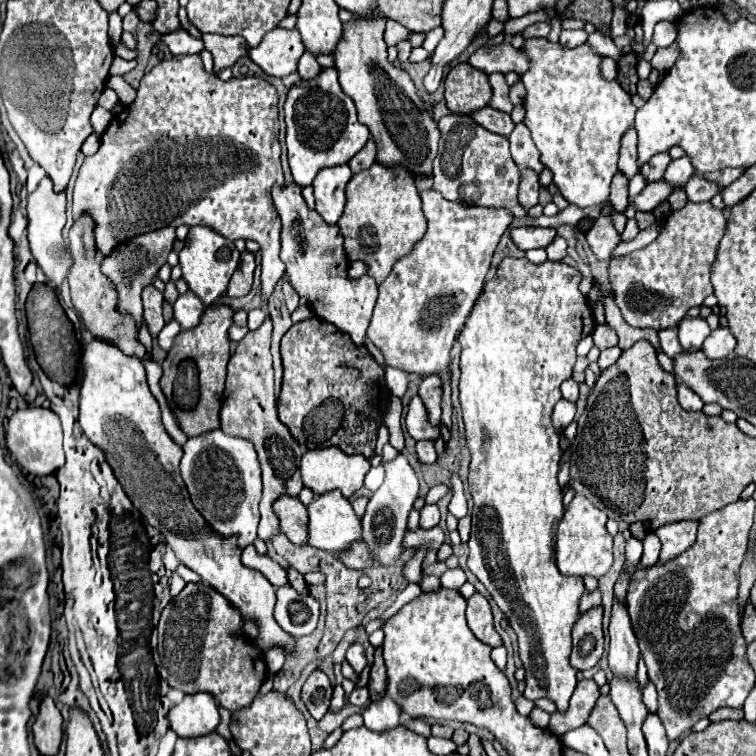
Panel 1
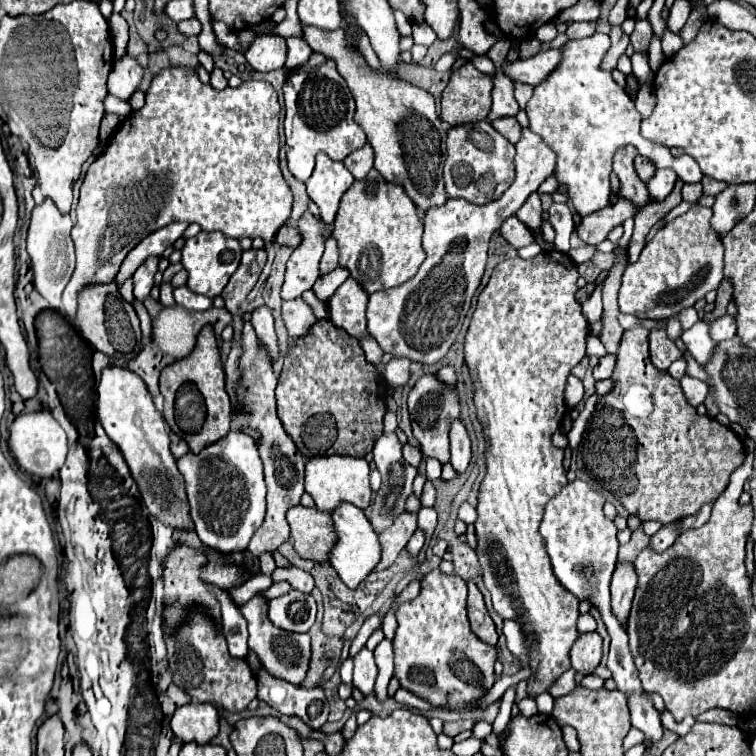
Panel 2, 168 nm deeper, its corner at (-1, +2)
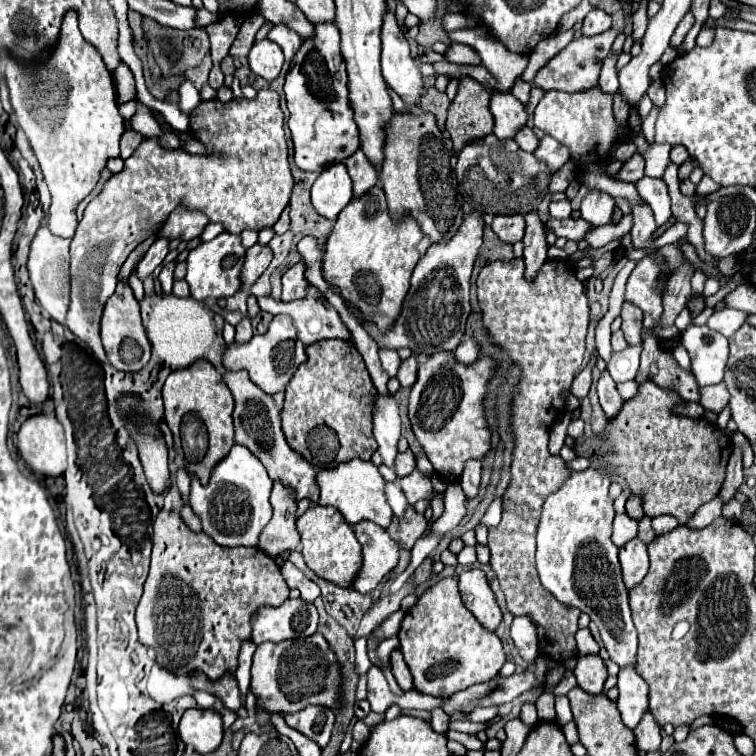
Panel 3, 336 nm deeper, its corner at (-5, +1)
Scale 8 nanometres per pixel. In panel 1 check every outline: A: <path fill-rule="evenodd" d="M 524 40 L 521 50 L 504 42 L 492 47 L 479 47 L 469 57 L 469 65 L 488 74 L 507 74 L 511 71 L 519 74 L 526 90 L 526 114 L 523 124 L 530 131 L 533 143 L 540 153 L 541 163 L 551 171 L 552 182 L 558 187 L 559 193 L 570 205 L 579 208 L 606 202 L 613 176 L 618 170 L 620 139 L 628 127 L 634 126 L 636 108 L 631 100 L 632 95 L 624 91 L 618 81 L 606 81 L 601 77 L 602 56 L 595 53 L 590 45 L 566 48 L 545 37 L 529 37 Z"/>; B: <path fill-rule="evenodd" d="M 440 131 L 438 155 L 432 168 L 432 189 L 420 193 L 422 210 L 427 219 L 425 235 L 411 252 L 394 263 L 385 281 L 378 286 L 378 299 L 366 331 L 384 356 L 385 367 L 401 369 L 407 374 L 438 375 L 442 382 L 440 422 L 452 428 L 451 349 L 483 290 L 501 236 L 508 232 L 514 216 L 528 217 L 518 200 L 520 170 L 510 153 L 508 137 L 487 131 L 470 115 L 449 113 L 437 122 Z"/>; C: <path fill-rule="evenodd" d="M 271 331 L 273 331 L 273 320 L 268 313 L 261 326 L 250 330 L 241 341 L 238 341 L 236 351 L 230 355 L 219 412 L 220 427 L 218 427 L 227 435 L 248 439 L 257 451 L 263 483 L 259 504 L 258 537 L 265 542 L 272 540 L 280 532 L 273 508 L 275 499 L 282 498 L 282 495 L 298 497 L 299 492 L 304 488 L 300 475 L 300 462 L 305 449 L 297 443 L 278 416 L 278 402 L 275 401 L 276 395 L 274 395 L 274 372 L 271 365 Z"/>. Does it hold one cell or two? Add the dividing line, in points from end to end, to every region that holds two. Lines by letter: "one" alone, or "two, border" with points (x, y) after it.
A: two, border (521, 49), (528, 61), (528, 67), (522, 75)
B: two, border (432, 189), (448, 200), (479, 206), (505, 207), (514, 215)
C: one

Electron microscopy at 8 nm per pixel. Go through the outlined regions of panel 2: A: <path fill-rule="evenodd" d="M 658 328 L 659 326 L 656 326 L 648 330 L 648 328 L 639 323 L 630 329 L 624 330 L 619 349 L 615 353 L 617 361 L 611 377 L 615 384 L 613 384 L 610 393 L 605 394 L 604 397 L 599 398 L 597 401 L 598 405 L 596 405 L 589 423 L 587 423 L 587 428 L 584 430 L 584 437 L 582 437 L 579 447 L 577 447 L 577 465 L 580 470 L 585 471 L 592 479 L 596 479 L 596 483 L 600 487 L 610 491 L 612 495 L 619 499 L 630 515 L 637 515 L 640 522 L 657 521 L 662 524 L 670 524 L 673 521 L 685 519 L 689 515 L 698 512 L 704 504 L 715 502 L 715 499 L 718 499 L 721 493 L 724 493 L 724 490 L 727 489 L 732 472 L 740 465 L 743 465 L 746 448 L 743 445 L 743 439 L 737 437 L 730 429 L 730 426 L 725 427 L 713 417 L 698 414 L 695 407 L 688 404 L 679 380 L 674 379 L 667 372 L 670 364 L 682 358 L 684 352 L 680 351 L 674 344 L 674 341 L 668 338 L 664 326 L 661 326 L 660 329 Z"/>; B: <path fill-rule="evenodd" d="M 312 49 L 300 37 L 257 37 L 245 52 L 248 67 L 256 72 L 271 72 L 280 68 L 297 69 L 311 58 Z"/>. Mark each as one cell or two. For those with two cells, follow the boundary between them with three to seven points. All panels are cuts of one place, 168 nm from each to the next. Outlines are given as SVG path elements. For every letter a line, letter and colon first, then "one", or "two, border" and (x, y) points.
A: two, border (649, 330), (647, 334), (649, 359), (656, 368), (666, 372)
B: two, border (285, 38), (284, 42), (287, 50), (283, 64), (284, 67)

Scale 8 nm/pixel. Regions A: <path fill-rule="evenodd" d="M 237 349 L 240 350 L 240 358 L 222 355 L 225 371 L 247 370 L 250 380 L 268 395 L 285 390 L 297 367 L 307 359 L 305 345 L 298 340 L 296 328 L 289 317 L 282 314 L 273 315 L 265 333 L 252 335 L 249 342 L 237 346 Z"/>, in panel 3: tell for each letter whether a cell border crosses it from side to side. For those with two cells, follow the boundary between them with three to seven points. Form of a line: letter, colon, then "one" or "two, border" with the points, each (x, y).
A: one

